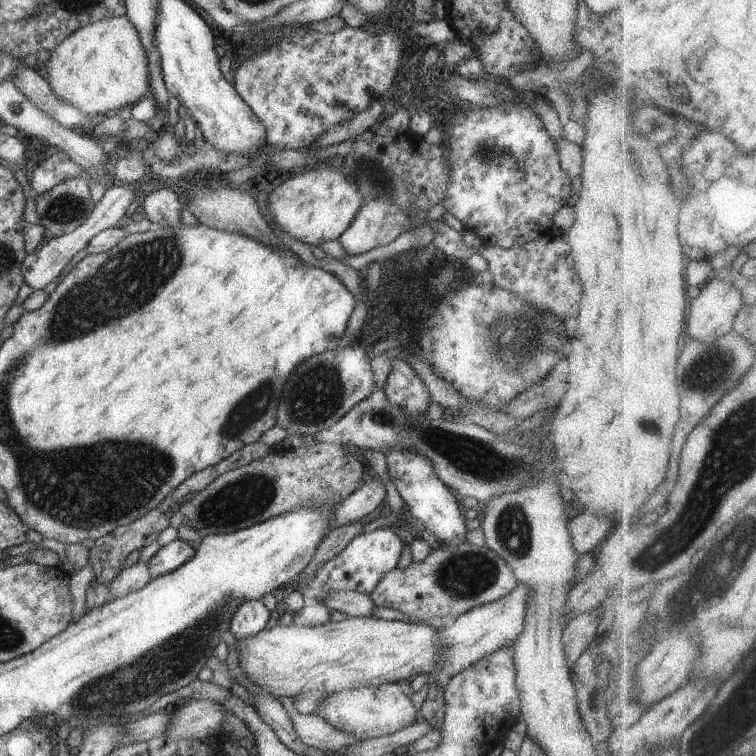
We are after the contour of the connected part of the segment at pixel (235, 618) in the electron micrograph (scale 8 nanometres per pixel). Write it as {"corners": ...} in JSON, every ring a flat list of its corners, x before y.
{"corners":[[244,600,233,612,229,631,237,640,262,632,270,620,270,611,262,600]]}

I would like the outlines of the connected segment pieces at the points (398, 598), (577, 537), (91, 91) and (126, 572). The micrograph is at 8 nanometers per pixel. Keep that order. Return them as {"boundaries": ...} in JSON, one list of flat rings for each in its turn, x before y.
{"boundaries":[[[464,540,460,543,439,544,426,560,391,570,376,584,376,588,370,592,370,598,376,606,398,610,412,620,438,616,444,622,443,628,446,628,464,612,504,598,518,586,518,582,504,558,489,548]],[[589,512,573,517,568,522,572,546,578,554,596,553,598,546,615,526,612,516,598,516]],[[126,15,104,17,73,32,52,48,50,58,39,69,60,100,93,117,134,105,150,91,148,55]],[[137,562,129,568,120,569,116,578,106,584,106,588,108,588,107,600,108,602,113,601,117,598,124,598,132,592,138,592,152,579,148,565,144,562]]]}

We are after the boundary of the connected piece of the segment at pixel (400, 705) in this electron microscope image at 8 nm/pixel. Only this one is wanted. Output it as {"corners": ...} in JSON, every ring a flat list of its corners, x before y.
{"corners":[[384,684,380,688,362,688,362,690,343,690,328,693,320,704,320,712,314,715,324,718,334,728,338,726,344,732,350,732,356,738,374,739,388,736,414,724,417,720,418,708,414,706,410,697,402,692,399,684]]}

